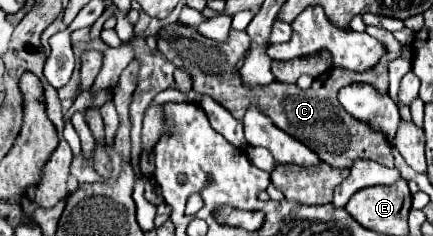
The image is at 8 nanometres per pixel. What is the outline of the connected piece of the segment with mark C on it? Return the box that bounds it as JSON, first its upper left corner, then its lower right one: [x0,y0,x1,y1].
[155,22,403,168]

